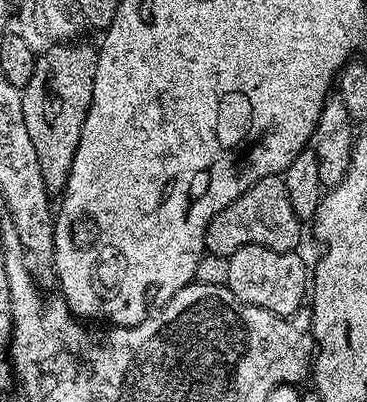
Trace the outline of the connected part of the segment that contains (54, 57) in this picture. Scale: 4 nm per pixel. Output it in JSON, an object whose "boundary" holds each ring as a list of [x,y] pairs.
{"boundary":[[[84,41],[58,42],[55,46],[39,51],[34,64],[34,76],[30,76],[30,84],[23,86],[20,92],[26,132],[30,132],[30,144],[34,144],[34,152],[38,152],[42,180],[50,192],[63,191],[66,180],[70,176],[70,164],[74,164],[74,152],[78,150],[82,124],[86,124],[86,112],[90,112],[90,100],[94,96],[94,72],[98,50],[93,43],[91,46]]]}

